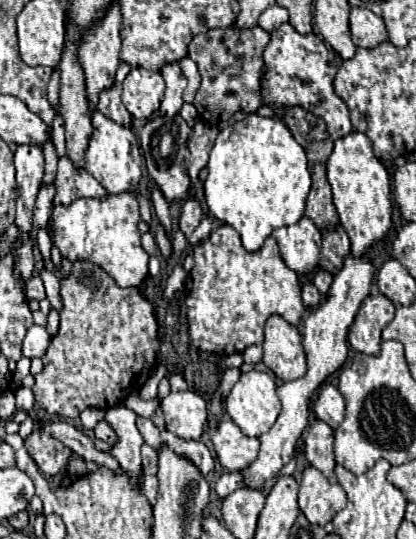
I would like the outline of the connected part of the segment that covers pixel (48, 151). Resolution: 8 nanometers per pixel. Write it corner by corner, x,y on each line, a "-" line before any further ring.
44,141
40,147
42,147
44,157
46,157
46,173
44,173
44,183
52,183
52,177
54,177
56,165
58,165
56,147
54,147
54,143
52,143
52,141

